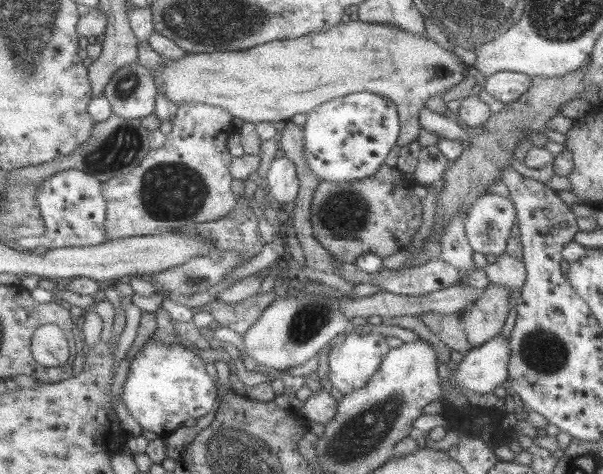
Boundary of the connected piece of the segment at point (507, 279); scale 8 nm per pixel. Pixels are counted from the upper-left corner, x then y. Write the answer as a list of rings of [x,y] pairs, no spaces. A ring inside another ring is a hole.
[[[501,253],[497,257],[497,262],[488,263],[484,268],[490,283],[495,285],[505,285],[513,292],[519,292],[525,283],[527,270],[523,260],[511,257],[511,253]]]

